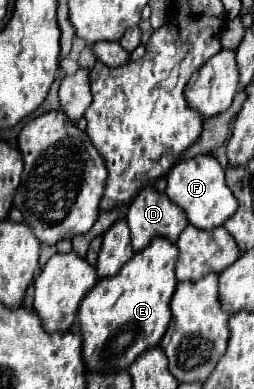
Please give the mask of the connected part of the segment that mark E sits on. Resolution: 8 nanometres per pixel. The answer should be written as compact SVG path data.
M156 237L146 249L136 253L118 275L100 279L82 299L78 325L86 373L106 373L106 369L124 371L138 355L160 343L172 319L170 299L178 283L174 275L176 257L176 245L168 243L168 239Z

